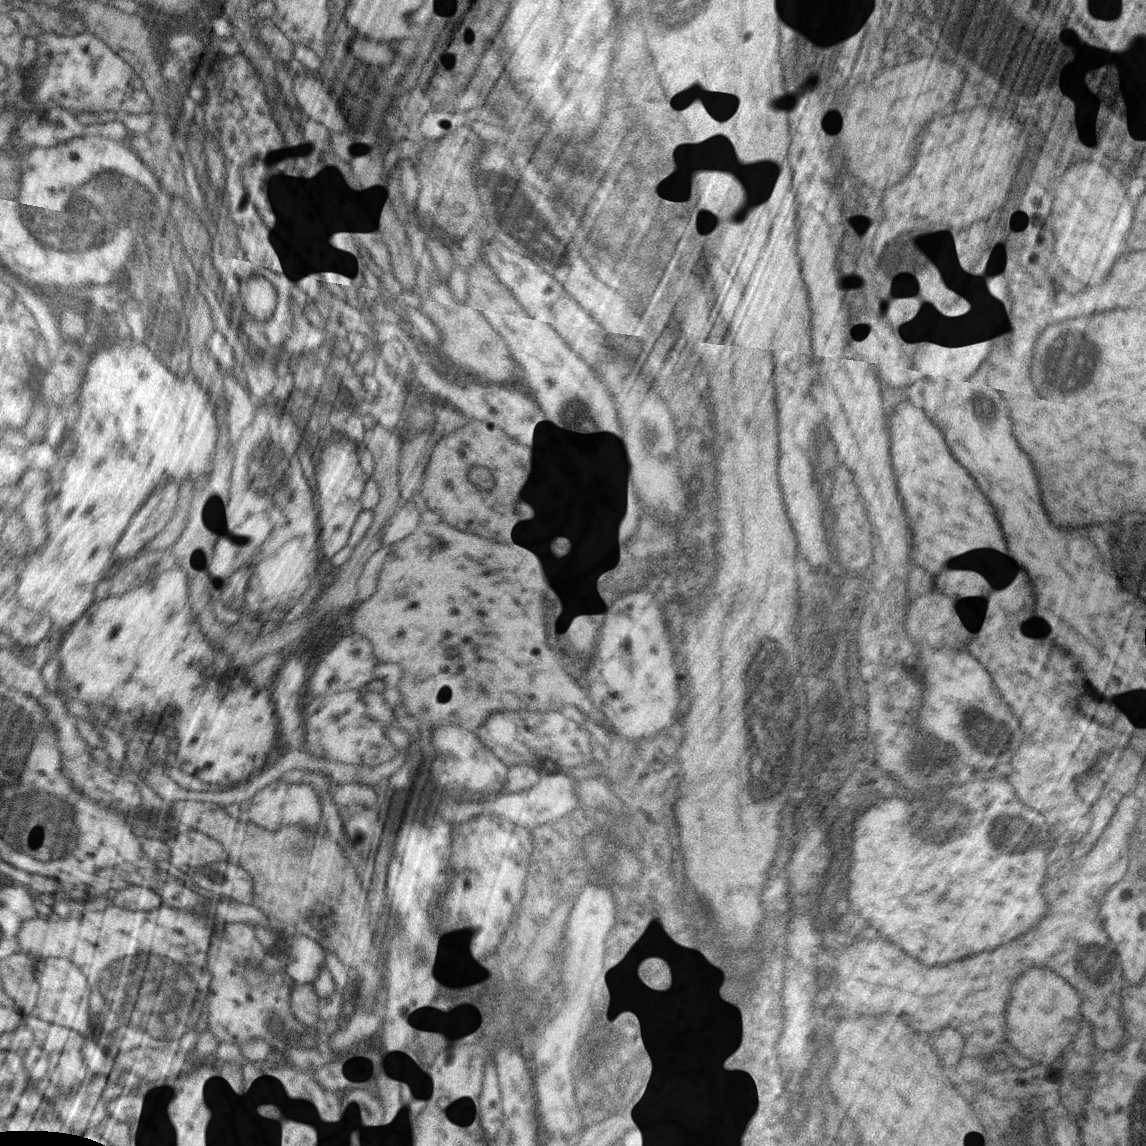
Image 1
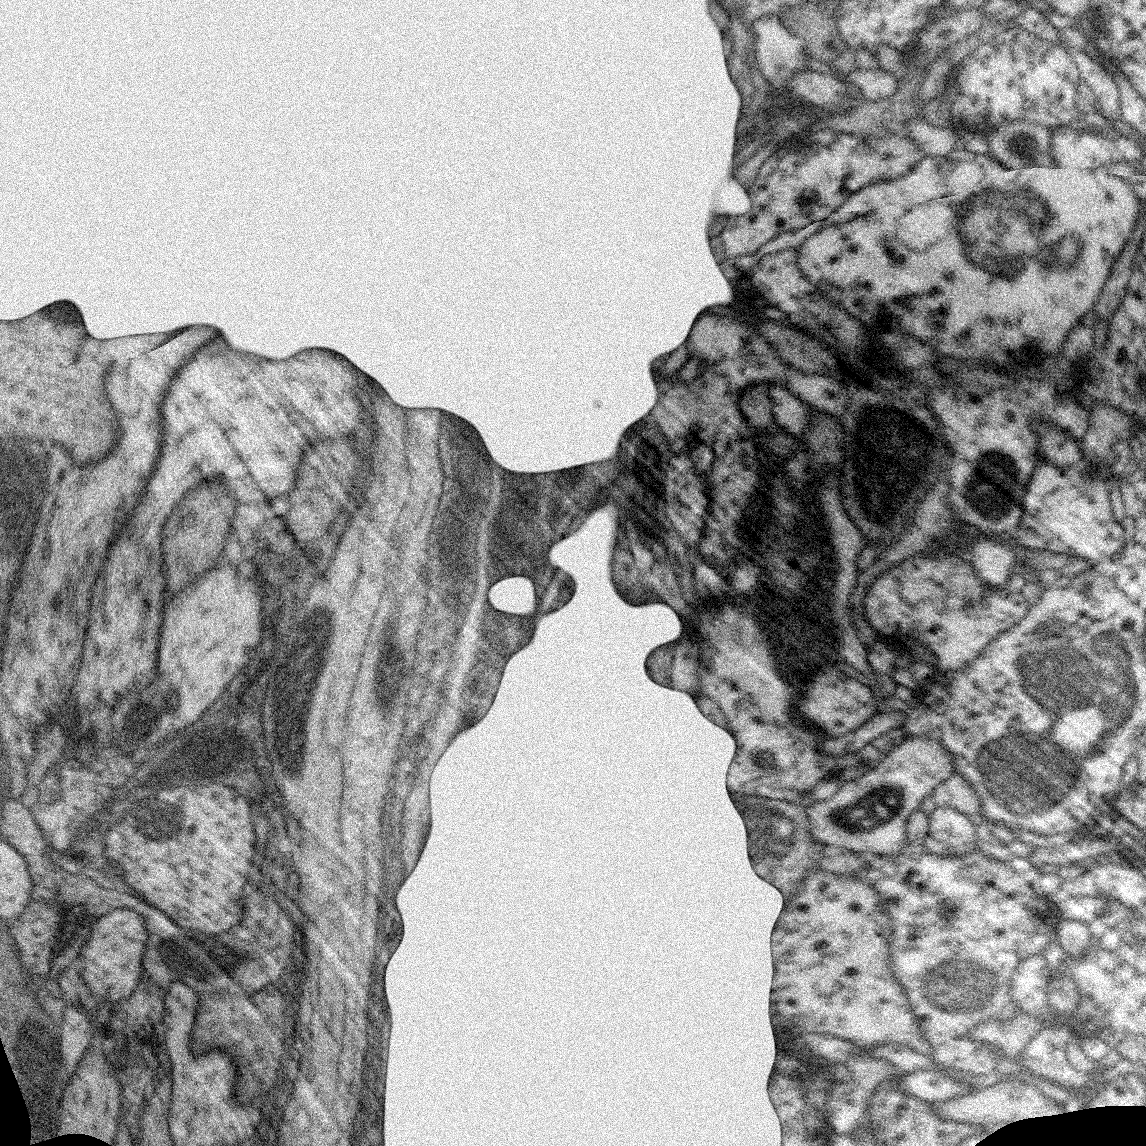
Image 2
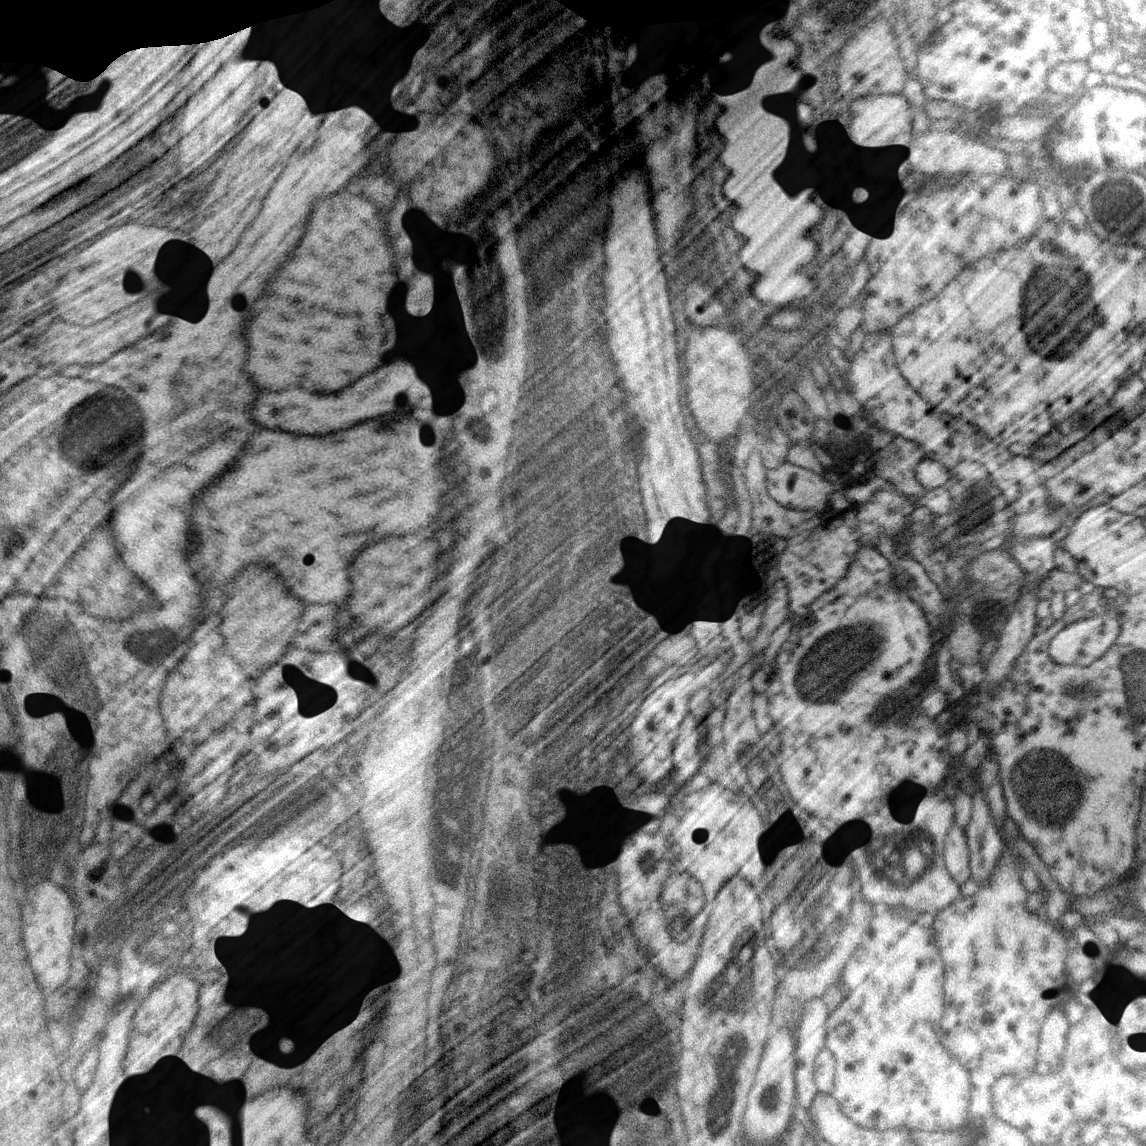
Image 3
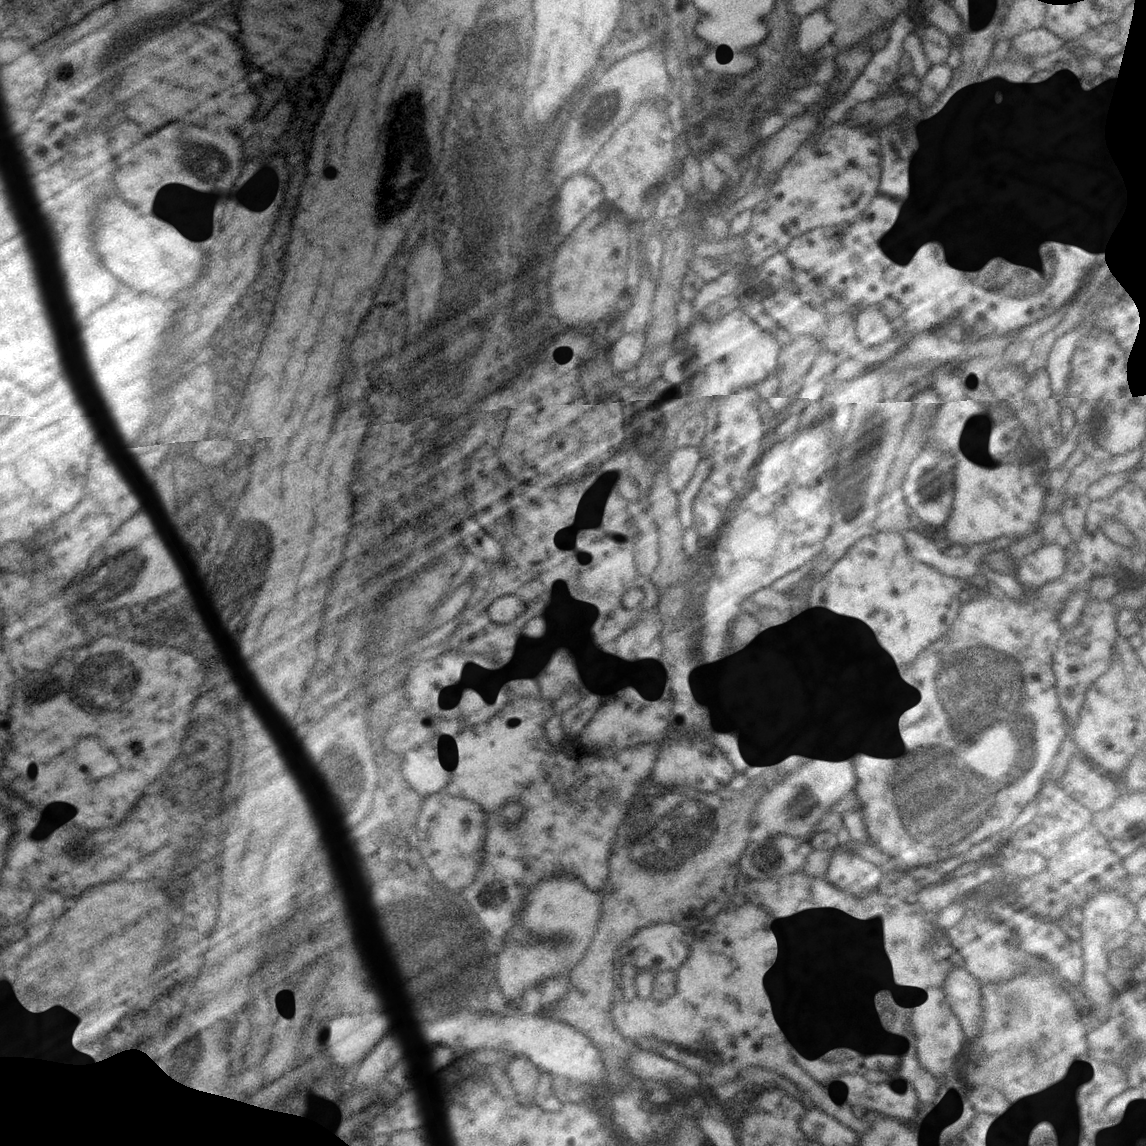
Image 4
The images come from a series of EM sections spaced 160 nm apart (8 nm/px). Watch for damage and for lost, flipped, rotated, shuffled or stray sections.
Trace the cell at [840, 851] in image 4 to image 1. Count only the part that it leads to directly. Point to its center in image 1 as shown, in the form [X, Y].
[138, 899]

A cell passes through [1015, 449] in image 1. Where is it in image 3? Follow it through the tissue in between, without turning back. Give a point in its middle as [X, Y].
[181, 365]

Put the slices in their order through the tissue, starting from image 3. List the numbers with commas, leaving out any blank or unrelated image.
3, 2, 4, 1

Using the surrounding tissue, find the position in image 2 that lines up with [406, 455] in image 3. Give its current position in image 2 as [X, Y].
[359, 377]

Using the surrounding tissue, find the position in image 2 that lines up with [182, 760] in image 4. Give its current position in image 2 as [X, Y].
[246, 884]

